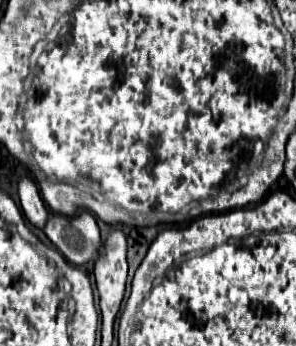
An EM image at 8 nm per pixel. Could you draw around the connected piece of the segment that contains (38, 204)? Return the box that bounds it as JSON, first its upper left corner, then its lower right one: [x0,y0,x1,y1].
[19,177,49,229]

